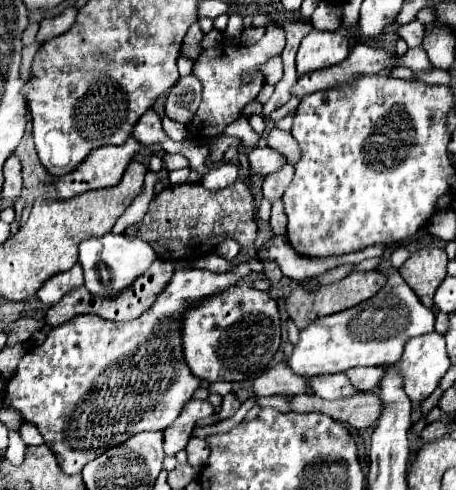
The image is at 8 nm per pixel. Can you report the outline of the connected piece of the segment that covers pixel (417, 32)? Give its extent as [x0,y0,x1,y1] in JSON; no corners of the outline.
[396,20,424,48]

